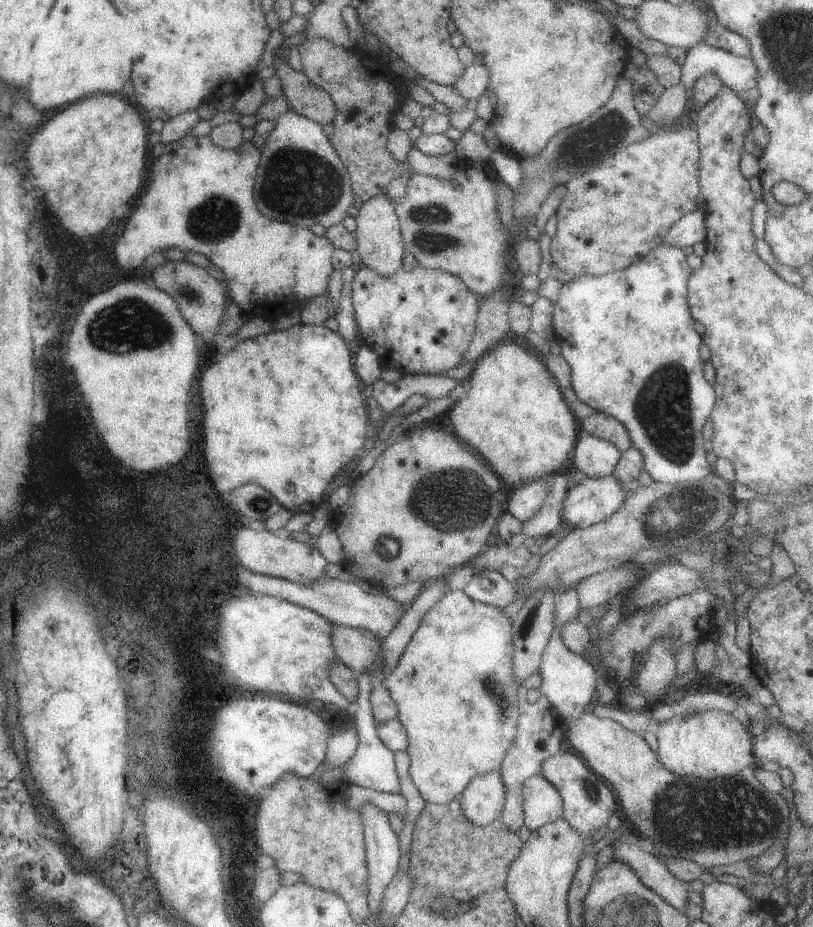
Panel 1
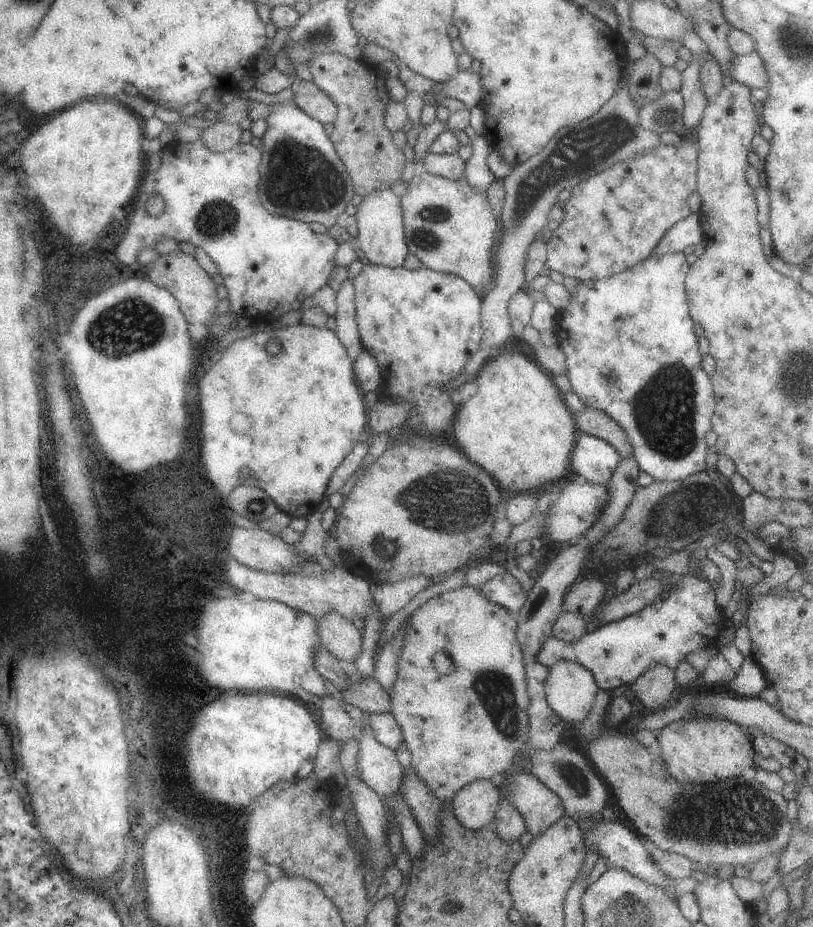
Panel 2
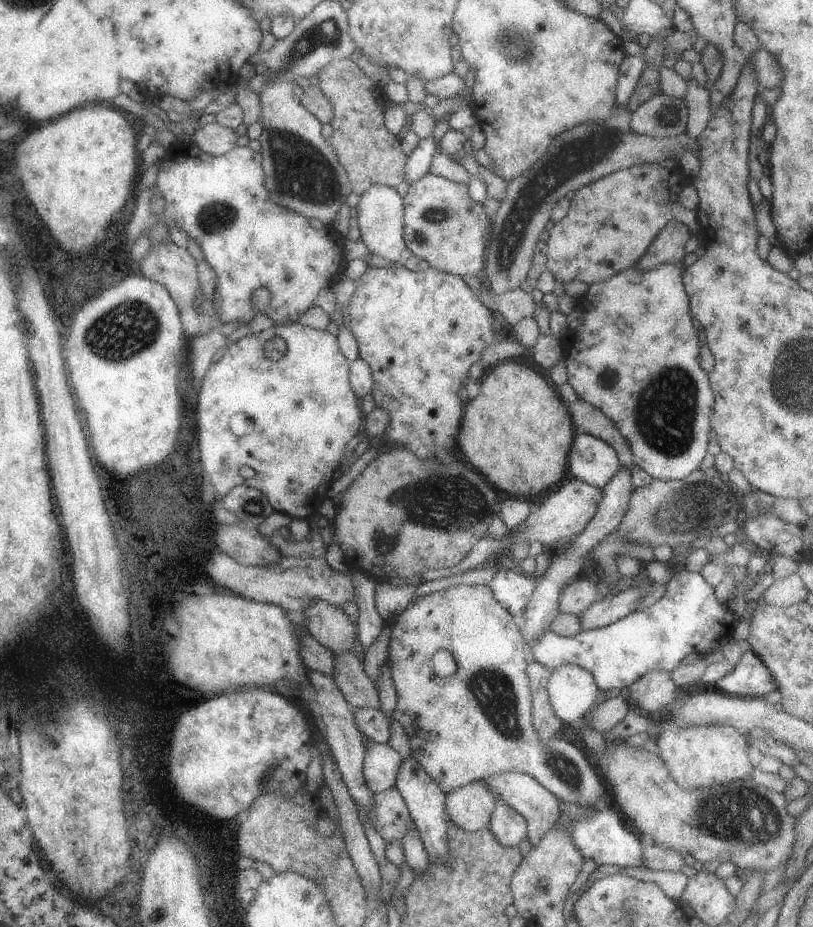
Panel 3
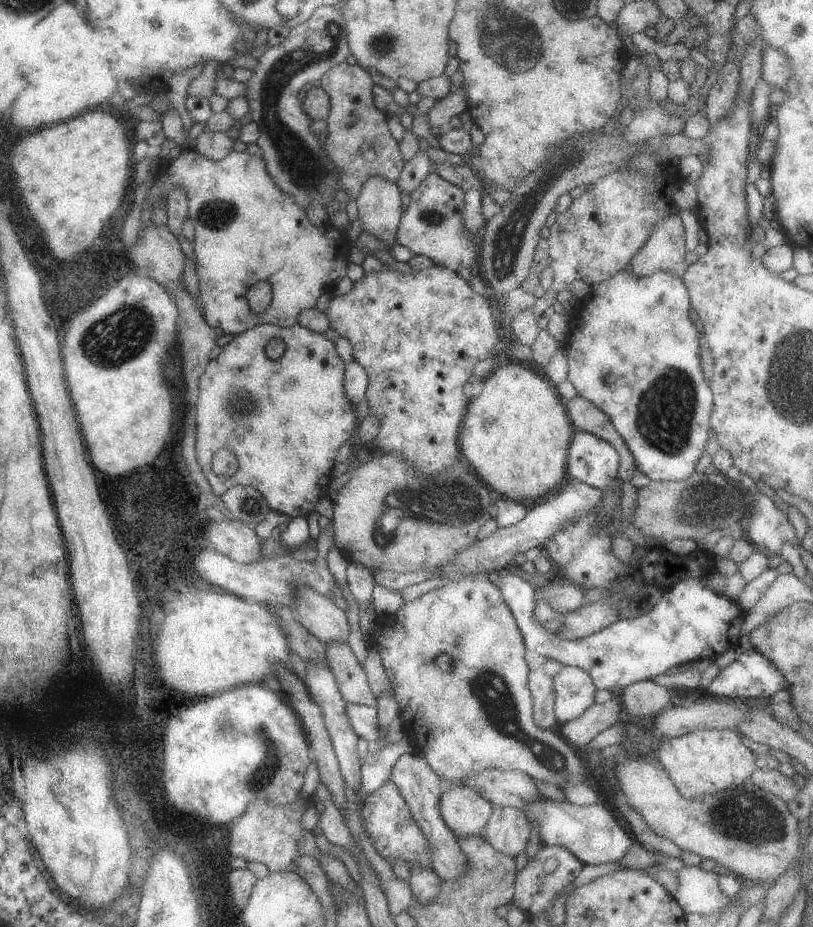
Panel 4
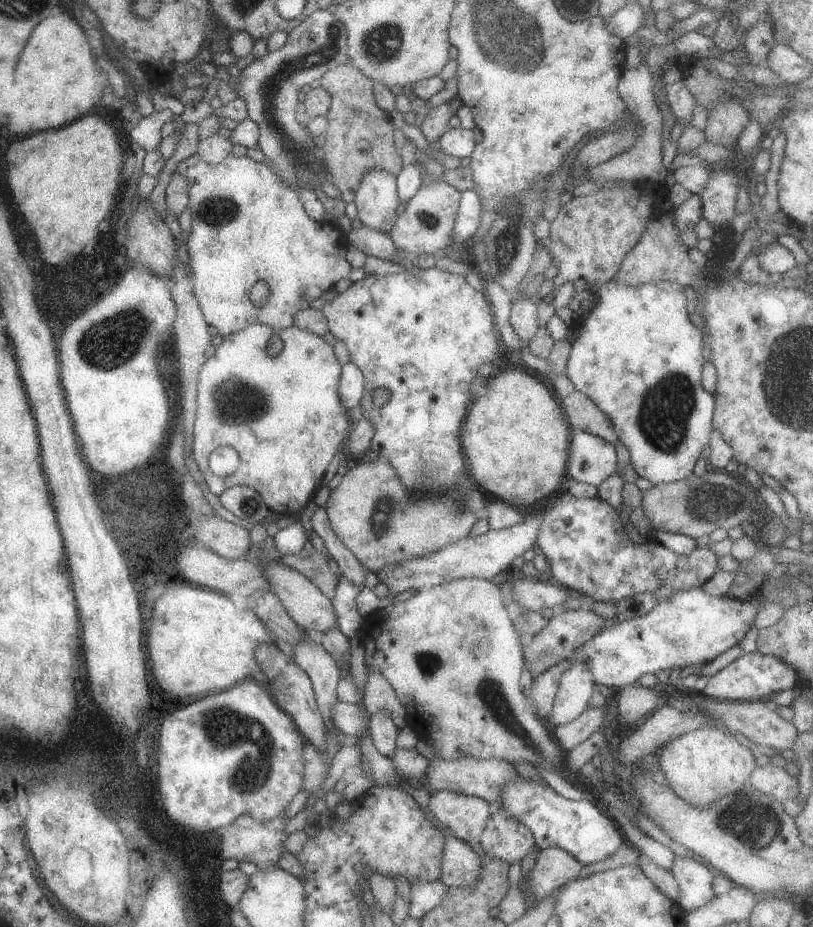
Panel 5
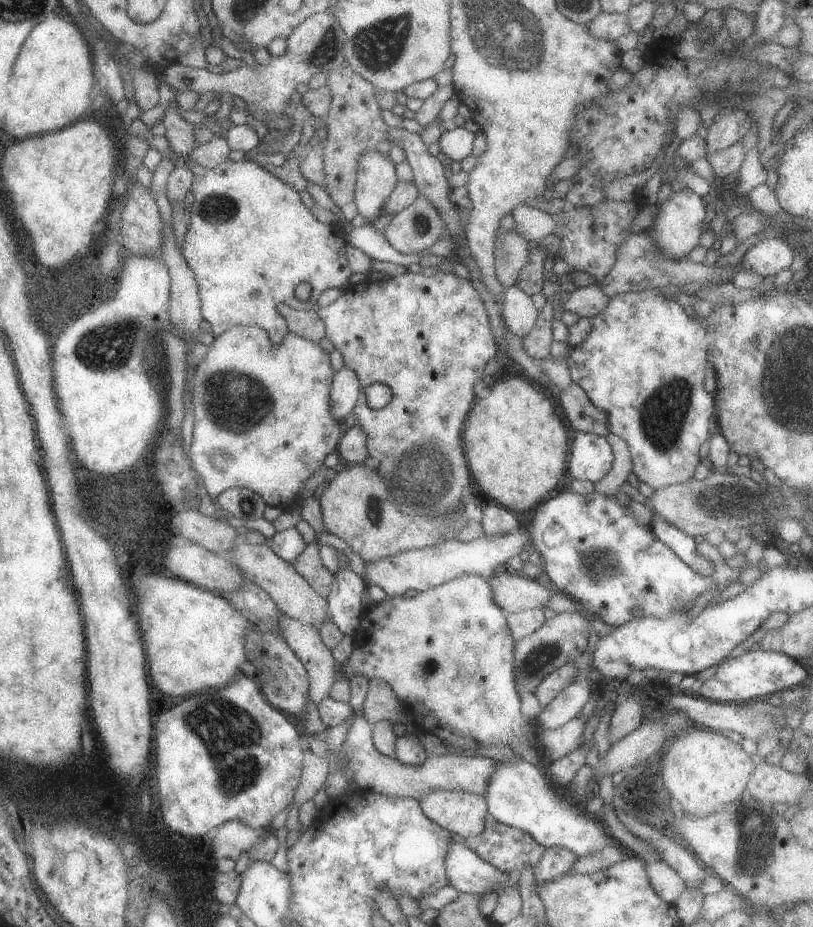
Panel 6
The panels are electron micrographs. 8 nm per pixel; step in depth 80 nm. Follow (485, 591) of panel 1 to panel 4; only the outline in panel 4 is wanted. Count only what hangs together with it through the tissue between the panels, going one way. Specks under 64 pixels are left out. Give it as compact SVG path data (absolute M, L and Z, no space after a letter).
M505 569L499 570L501 579L492 583L499 590L509 613L516 621L524 649L533 654L555 660L563 665L572 665L587 672L596 691L607 689L620 693L627 686L645 678L656 677L677 664L688 665L708 654L721 655L734 648L738 642L739 626L745 612L735 601L714 594L701 577L689 576L669 587L649 612L636 618L616 620L606 628L581 638L561 638L549 633L531 618L533 589Z

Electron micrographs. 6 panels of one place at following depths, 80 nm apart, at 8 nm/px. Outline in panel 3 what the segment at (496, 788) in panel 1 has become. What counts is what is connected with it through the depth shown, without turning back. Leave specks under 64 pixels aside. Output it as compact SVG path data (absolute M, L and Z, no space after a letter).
M474 781L455 788L445 796L445 815L448 822L464 832L487 829L496 799L485 788L485 782Z

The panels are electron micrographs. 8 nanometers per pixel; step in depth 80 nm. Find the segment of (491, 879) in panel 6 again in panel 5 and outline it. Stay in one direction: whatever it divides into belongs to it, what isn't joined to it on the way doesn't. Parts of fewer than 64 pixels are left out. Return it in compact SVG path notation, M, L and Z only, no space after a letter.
M443 831L443 847L439 862L439 881L445 886L473 886L480 876L482 858L473 848Z

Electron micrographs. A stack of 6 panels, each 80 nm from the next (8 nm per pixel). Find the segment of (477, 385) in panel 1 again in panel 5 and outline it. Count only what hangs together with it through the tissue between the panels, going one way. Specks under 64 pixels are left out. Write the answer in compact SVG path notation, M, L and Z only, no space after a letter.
M517 369L503 370L485 379L487 392L472 398L459 431L461 452L475 483L489 494L496 494L495 498L514 507L531 506L537 500L546 502L551 499L566 472L569 442L567 431L570 428L561 416L562 409L551 398L543 382L527 373Z

